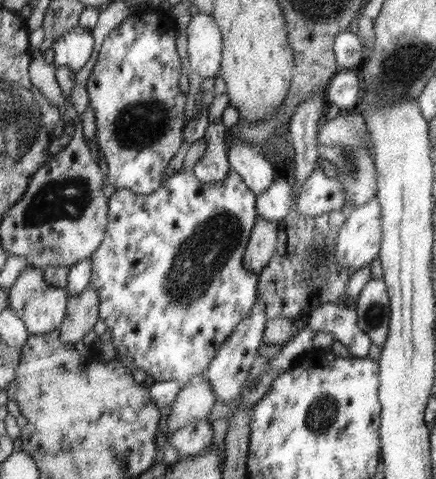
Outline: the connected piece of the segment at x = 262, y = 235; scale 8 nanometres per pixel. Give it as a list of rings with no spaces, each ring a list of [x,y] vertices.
[[[258,218],[252,229],[244,253],[244,265],[255,274],[260,274],[276,255],[280,228],[278,222]]]

